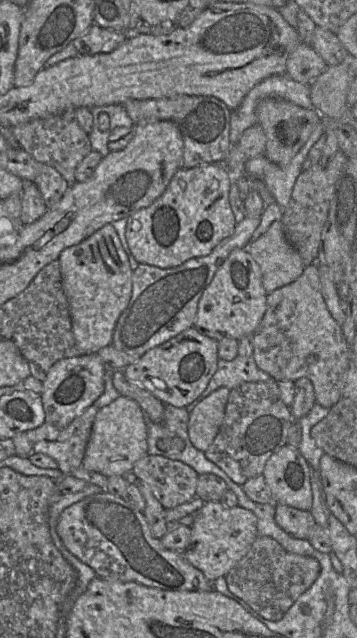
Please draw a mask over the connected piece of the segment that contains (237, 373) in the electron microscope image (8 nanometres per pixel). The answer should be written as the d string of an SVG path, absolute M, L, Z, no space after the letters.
M236 356L231 361L218 361L217 371L210 379L203 393L186 410L192 410L215 390L225 387L230 390L246 382L271 382L273 378L260 370L253 357Z

